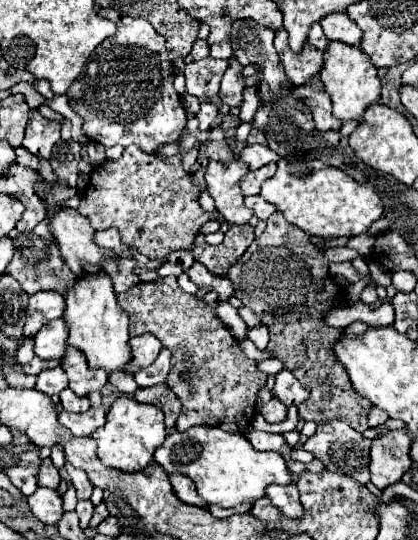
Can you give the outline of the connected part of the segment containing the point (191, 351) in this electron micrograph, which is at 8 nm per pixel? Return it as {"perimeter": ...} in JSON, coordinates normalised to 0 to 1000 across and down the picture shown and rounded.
{"perimeter":[[[380,513],[361,524],[328,524],[280,546],[289,572],[309,583],[309,620],[366,617],[409,657],[400,713],[438,746],[423,798],[462,787],[510,787],[548,802],[577,802],[610,769],[615,724],[639,709],[639,694],[591,665],[548,617],[543,602],[514,583],[514,561],[443,543],[419,513]]]}

